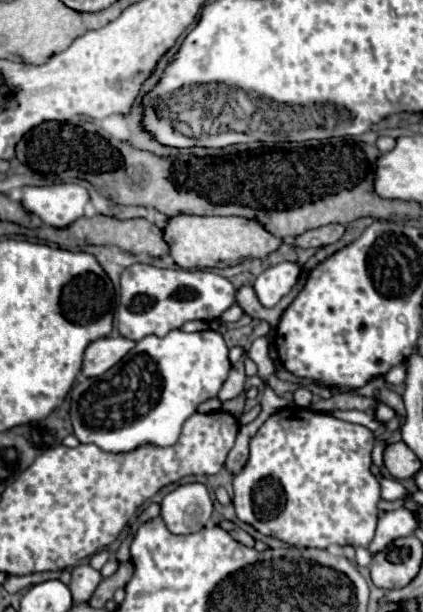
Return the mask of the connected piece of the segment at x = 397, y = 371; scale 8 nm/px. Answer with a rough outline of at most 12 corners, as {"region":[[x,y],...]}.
{"region":[[405,363],[393,367],[385,381],[401,385],[405,381]]}

